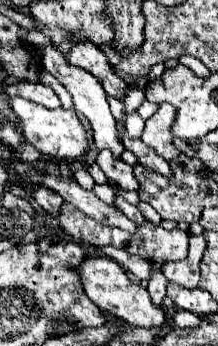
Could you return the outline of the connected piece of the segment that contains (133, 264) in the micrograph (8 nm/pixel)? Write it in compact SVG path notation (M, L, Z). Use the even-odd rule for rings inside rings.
M106 247L106 249L102 249L102 253L108 255L108 257L114 257L126 271L132 271L138 279L150 281L150 263L148 261L130 255L126 249L120 251L120 249L114 249L114 247Z

